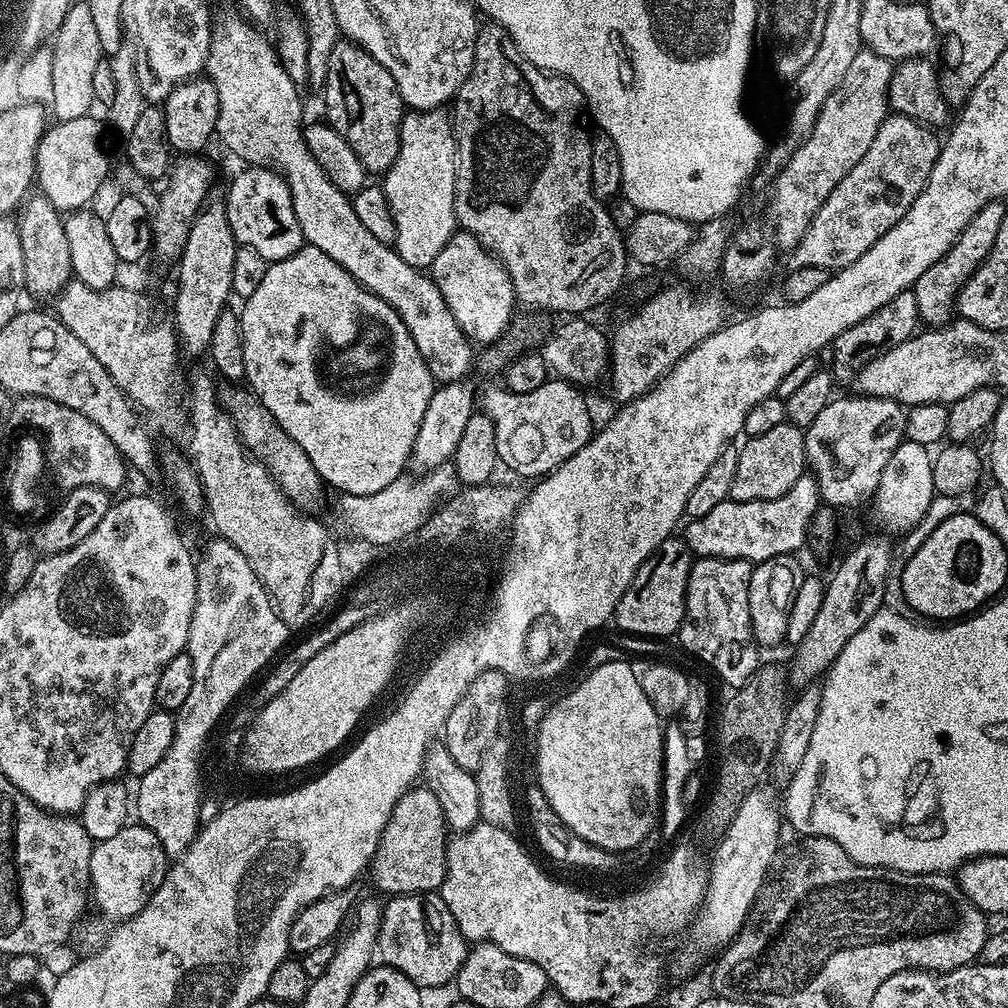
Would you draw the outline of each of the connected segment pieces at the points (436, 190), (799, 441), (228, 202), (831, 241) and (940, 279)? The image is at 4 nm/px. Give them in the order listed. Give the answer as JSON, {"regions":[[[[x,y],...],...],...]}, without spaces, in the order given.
{"regions":[[[[405,111],[400,124],[400,153],[394,166],[383,173],[382,187],[390,202],[390,214],[394,214],[396,253],[410,266],[431,269],[438,250],[458,231],[454,210],[457,159],[456,133],[447,111]]],[[[787,422],[774,426],[774,430],[766,430],[766,434],[758,434],[757,436],[749,436],[743,442],[744,445],[739,445],[738,451],[740,457],[738,458],[738,470],[734,470],[734,483],[730,485],[730,497],[731,499],[737,500],[738,502],[762,502],[763,500],[773,500],[774,498],[782,498],[786,494],[786,490],[790,490],[790,486],[794,486],[794,482],[798,482],[800,476],[805,475],[806,465],[808,463],[808,455],[806,454],[806,442],[804,441],[805,429],[800,428],[797,424],[789,424]]],[[[248,166],[243,170],[245,172],[233,178],[224,200],[230,230],[237,245],[255,250],[269,262],[290,258],[299,248],[305,247],[305,243],[287,182],[279,172],[273,172],[270,168]]],[[[895,114],[885,116],[882,126],[878,126],[878,134],[874,134],[874,142],[870,142],[870,150],[866,150],[858,166],[854,166],[854,170],[850,170],[850,174],[846,174],[846,178],[842,178],[834,190],[830,190],[830,198],[826,198],[818,214],[814,214],[799,246],[791,249],[791,267],[818,266],[839,270],[850,266],[850,262],[858,262],[858,258],[862,258],[862,254],[866,254],[866,250],[870,250],[870,246],[874,246],[874,242],[878,242],[878,238],[882,238],[882,234],[886,234],[886,230],[890,230],[890,226],[894,226],[898,218],[902,218],[902,214],[914,206],[914,198],[922,194],[930,178],[930,170],[934,170],[941,143],[941,137],[933,129],[914,122],[914,118]]],[[[997,202],[987,204],[982,210],[978,210],[978,214],[974,214],[970,222],[966,222],[962,234],[958,234],[954,246],[950,246],[950,250],[946,250],[942,259],[934,262],[934,266],[930,266],[930,270],[926,270],[922,278],[918,278],[916,287],[911,291],[918,302],[920,319],[925,325],[943,326],[953,319],[956,296],[960,293],[960,288],[975,274],[980,263],[988,257],[994,246],[994,238],[998,238],[998,229],[1001,228],[1002,218],[1006,214],[1004,206],[1003,203]]]]}

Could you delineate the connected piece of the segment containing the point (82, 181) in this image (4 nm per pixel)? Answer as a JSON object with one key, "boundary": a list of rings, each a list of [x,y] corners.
{"boundary":[[[89,114],[82,118],[56,120],[53,128],[52,125],[45,127],[44,135],[40,137],[36,147],[36,180],[38,188],[40,184],[39,191],[47,196],[49,202],[61,214],[89,207],[108,176],[108,152],[104,149],[104,128],[94,117],[95,115]]]}

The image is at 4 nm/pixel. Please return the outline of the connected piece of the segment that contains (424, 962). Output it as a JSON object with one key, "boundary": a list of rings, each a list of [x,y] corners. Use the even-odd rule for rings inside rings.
{"boundary":[[[424,894],[414,896],[392,896],[389,899],[389,904],[383,905],[384,913],[382,914],[382,922],[380,923],[380,933],[376,939],[376,946],[378,949],[378,956],[387,967],[396,968],[402,974],[406,974],[406,978],[410,978],[410,982],[414,982],[417,988],[421,990],[427,990],[427,988],[440,988],[443,984],[451,985],[456,978],[456,972],[462,966],[462,962],[468,956],[468,950],[470,947],[469,941],[464,939],[462,930],[458,926],[458,922],[454,922],[454,914],[450,914],[450,910],[446,906],[446,902],[438,894]]]}

